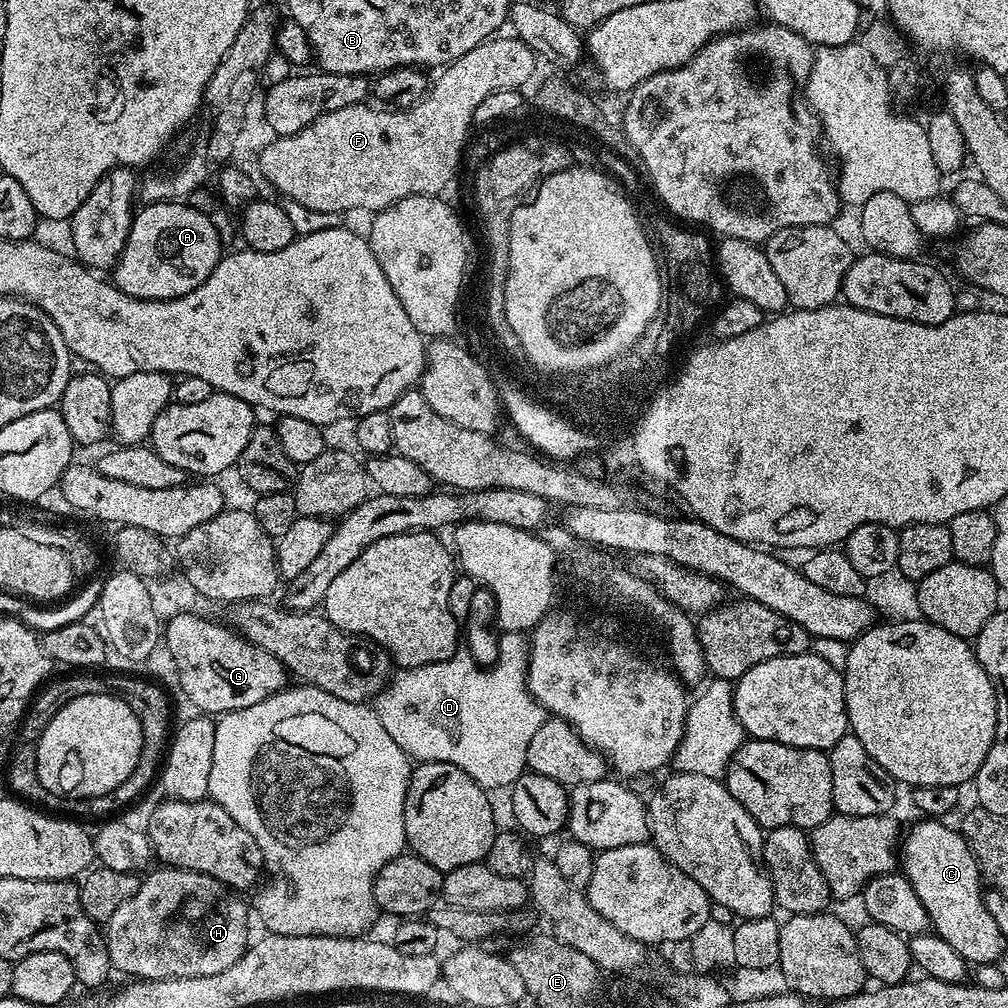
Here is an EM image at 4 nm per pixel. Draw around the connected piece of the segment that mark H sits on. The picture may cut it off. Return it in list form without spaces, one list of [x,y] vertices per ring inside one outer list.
[[[167,866],[157,867],[157,872],[149,871],[143,877],[138,886],[138,890],[134,894],[134,898],[126,898],[126,902],[122,902],[122,906],[118,906],[118,910],[114,910],[114,914],[108,919],[106,925],[106,939],[108,941],[108,957],[112,963],[113,969],[118,973],[125,972],[128,978],[139,978],[141,980],[165,980],[166,978],[202,978],[206,974],[222,974],[222,970],[234,966],[234,962],[238,962],[238,958],[242,958],[245,948],[250,943],[248,937],[248,912],[250,916],[250,908],[239,900],[237,893],[233,889],[226,887],[222,882],[218,882],[218,878],[207,876],[201,872],[194,870],[186,870],[185,868],[169,868]]]

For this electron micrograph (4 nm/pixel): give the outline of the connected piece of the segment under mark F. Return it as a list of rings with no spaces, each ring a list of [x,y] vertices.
[[[505,34],[497,35],[495,38],[489,38],[486,40],[483,40],[478,46],[474,46],[474,50],[470,50],[470,54],[462,54],[462,58],[458,58],[453,64],[447,65],[439,73],[441,74],[440,77],[437,78],[437,80],[433,79],[430,84],[430,91],[421,96],[419,100],[416,101],[414,104],[409,104],[407,107],[405,107],[403,110],[396,110],[400,112],[387,112],[384,108],[371,108],[371,103],[365,102],[362,104],[355,104],[354,106],[346,106],[342,110],[334,110],[333,112],[327,112],[326,114],[322,114],[319,116],[319,118],[314,121],[313,124],[310,126],[306,126],[302,130],[298,130],[298,134],[290,134],[289,136],[276,136],[275,139],[273,139],[273,144],[268,144],[265,146],[264,149],[260,152],[260,172],[262,175],[265,176],[266,179],[269,180],[270,183],[273,184],[274,187],[277,188],[278,191],[281,192],[281,197],[287,198],[289,200],[293,200],[294,202],[302,202],[302,206],[306,206],[310,210],[322,210],[323,212],[338,212],[341,214],[349,214],[348,212],[352,212],[355,210],[355,208],[365,208],[366,211],[368,211],[368,214],[375,214],[380,211],[381,208],[389,208],[394,202],[398,202],[402,198],[406,198],[407,196],[435,196],[437,194],[443,193],[443,188],[447,186],[448,183],[452,180],[452,175],[456,172],[456,167],[460,164],[460,155],[464,152],[464,143],[468,140],[468,131],[472,130],[474,128],[474,125],[472,123],[472,119],[474,118],[474,110],[478,110],[479,104],[482,102],[482,98],[486,98],[486,94],[494,94],[498,90],[502,90],[503,88],[514,88],[519,89],[521,86],[520,84],[524,84],[527,82],[528,79],[531,78],[532,75],[536,72],[536,63],[538,63],[538,57],[535,52],[532,51],[531,46],[528,44],[523,44],[521,40],[516,39],[515,35],[507,34],[508,36],[504,36]]]

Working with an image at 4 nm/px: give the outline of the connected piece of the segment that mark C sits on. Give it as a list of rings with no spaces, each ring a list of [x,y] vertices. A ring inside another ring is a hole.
[[[920,818],[917,819],[916,826],[902,838],[902,872],[908,877],[908,881],[914,886],[918,898],[928,911],[928,921],[931,931],[941,936],[962,958],[972,966],[979,964],[995,964],[1000,957],[1005,955],[1006,937],[1002,930],[998,930],[998,922],[994,922],[990,910],[986,906],[982,895],[982,877],[980,867],[976,865],[974,854],[968,848],[968,843],[964,841],[964,836],[955,827],[952,828],[940,818]]]

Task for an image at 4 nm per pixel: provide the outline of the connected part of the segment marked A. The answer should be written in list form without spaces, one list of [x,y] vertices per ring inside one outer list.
[[[161,200],[158,204],[144,204],[141,209],[132,217],[126,246],[114,265],[116,287],[139,300],[177,300],[182,294],[190,294],[190,290],[202,286],[222,255],[220,232],[215,222],[206,213],[191,208],[188,202]]]

